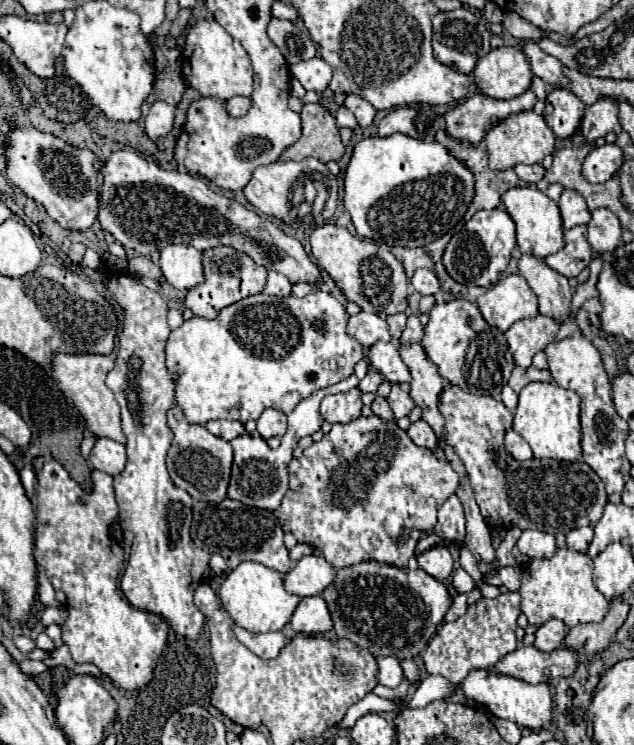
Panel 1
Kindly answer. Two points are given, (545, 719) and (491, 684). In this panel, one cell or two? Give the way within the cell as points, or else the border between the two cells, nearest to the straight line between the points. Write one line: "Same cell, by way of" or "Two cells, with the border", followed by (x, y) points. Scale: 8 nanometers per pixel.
Same cell, by way of (522, 700)

